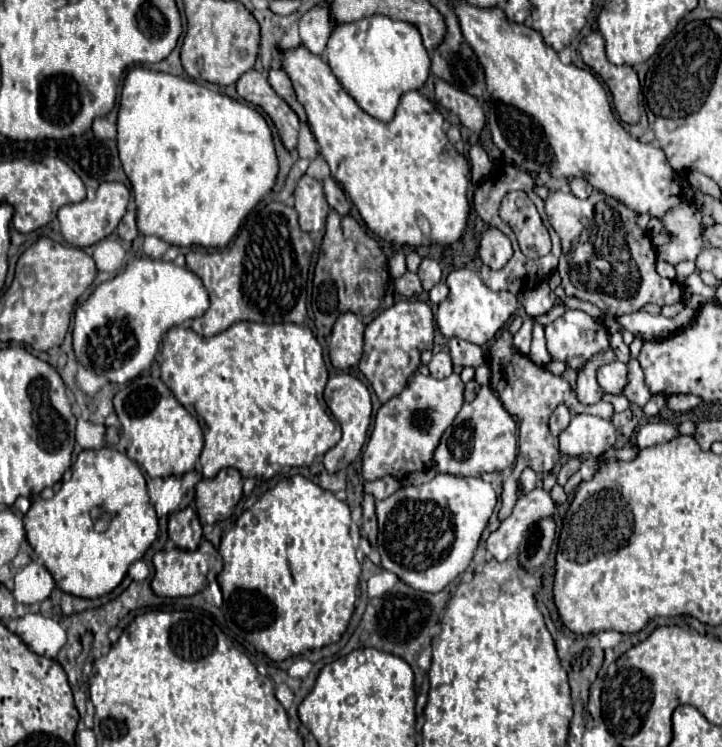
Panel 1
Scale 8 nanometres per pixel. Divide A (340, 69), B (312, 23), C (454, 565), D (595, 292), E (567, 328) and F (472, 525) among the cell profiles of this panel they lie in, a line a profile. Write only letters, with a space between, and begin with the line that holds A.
A
B
C F
D
E

